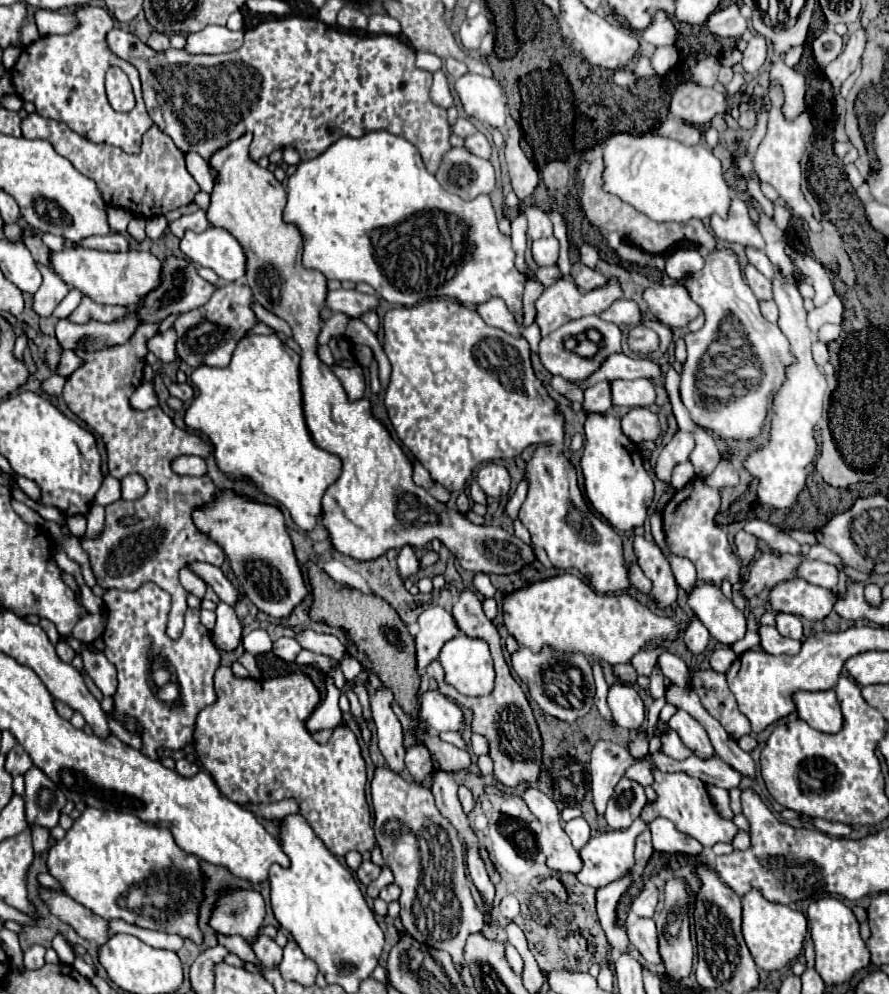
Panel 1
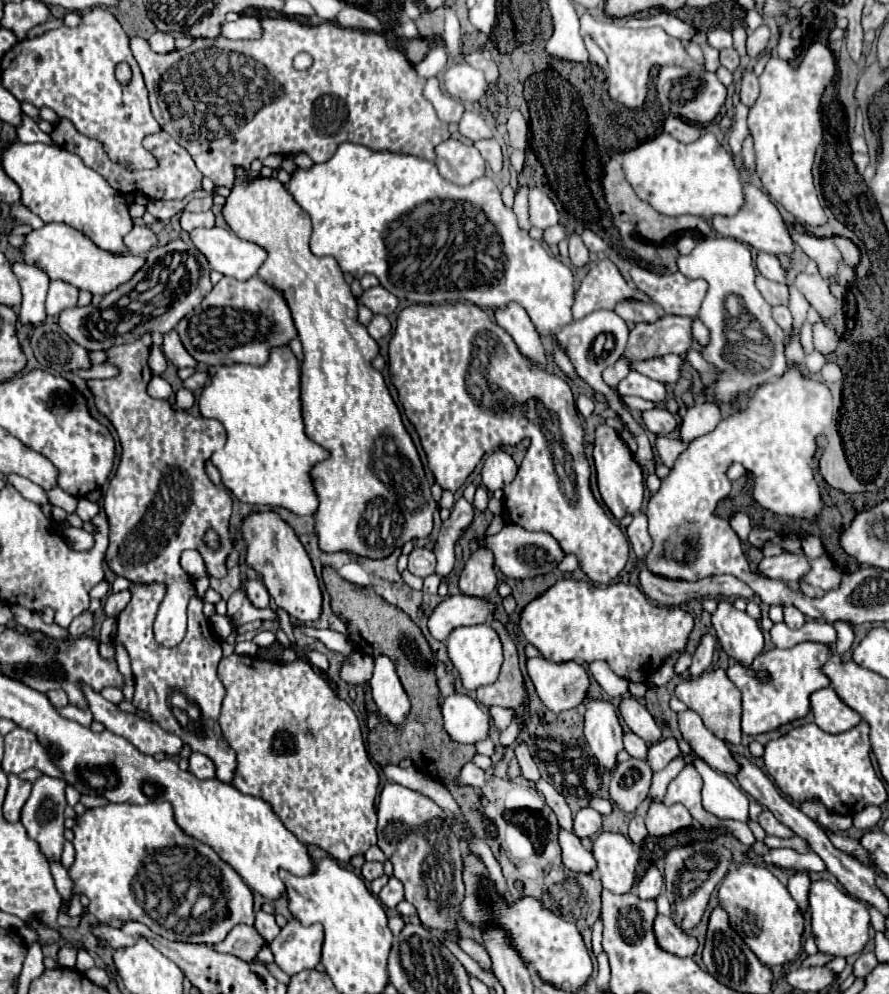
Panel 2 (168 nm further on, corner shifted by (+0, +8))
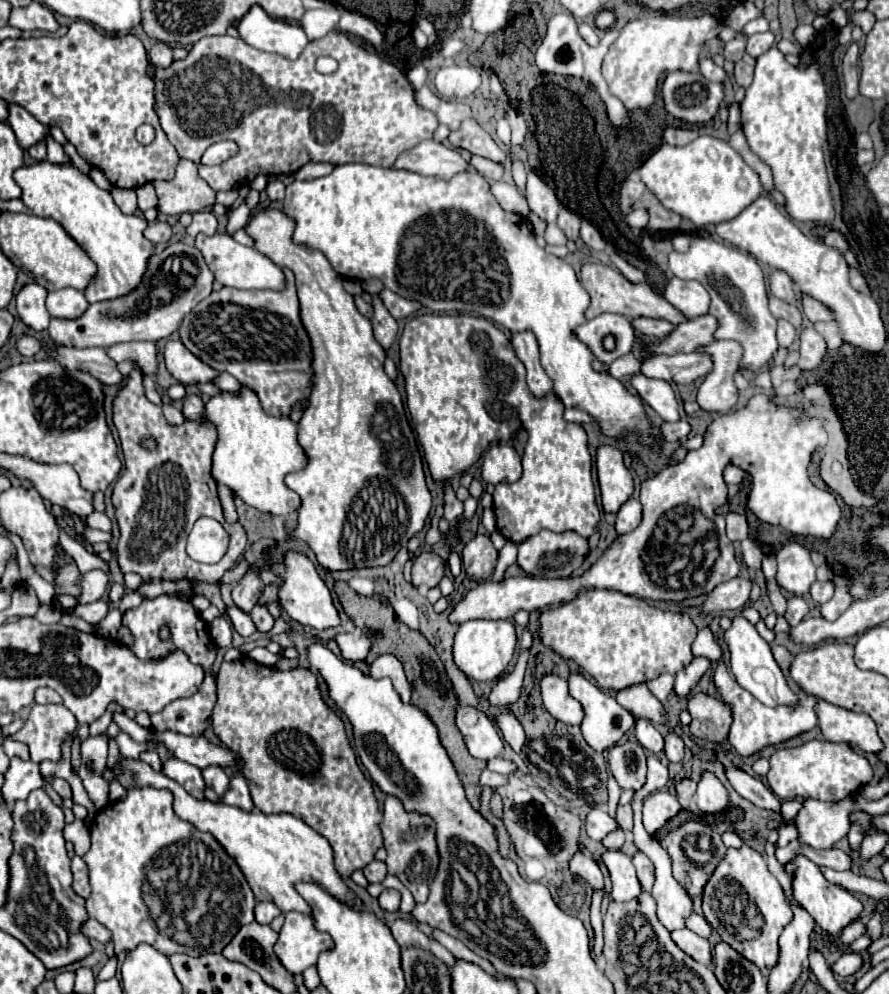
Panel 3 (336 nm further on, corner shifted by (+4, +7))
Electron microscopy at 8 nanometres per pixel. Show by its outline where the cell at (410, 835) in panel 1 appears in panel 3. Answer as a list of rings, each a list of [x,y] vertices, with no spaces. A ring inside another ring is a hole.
[[[387,796],[383,822],[381,822],[385,850],[387,850],[387,868],[389,874],[397,876],[413,894],[415,902],[421,904],[429,896],[429,882],[435,878],[439,856],[437,856],[437,842],[435,842],[435,822],[431,818],[407,812],[403,804],[395,796]]]

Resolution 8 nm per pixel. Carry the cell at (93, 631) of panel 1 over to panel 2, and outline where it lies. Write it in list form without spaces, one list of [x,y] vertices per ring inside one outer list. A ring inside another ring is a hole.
[[[121,591],[121,593],[111,593],[105,601],[103,601],[103,611],[107,617],[117,617],[125,605],[129,603],[129,591]]]

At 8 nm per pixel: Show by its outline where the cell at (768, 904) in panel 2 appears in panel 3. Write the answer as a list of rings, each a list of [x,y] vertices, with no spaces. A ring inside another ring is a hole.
[[[743,844],[741,848],[727,848],[721,864],[707,880],[703,888],[703,916],[725,944],[765,970],[777,964],[777,940],[785,924],[793,920],[793,910],[785,902],[779,880],[769,872],[767,860],[757,850]]]

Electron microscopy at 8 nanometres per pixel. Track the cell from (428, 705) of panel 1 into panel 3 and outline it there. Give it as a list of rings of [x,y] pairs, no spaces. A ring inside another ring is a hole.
[[[471,706],[457,708],[457,728],[461,730],[469,752],[479,760],[501,758],[505,754],[505,742],[499,736],[493,722]]]

